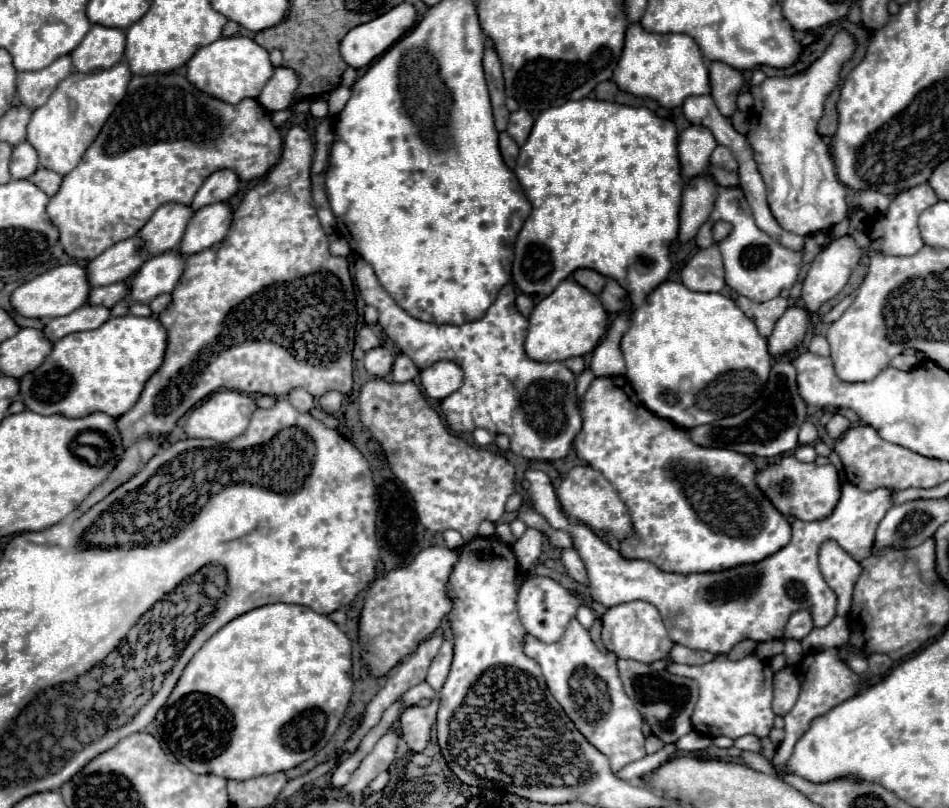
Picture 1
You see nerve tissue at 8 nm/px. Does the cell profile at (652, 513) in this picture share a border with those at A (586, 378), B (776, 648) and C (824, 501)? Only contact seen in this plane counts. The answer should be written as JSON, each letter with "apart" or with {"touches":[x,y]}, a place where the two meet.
{"A":{"touches":[588,386]},"B":"apart","C":{"touches":[768,498]}}

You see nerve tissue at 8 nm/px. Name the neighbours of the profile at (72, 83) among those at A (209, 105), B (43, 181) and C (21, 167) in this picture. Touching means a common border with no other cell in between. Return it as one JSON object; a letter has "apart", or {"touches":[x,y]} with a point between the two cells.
{"A":{"touches":[100,128]},"B":{"touches":[52,170]},"C":{"touches":[35,150]}}

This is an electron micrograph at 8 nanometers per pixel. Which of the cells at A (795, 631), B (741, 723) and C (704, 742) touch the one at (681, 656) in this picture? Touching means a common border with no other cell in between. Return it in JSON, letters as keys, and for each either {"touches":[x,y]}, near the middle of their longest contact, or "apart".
{"A":"apart","B":{"touches":[692,664]},"C":"apart"}

